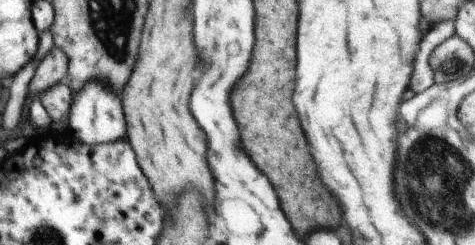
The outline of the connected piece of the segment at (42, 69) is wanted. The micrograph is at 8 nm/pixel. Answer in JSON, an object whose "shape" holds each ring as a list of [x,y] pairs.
{"shape":[[[53,46],[35,69],[29,83],[29,91],[38,95],[52,85],[65,81],[67,77],[67,55],[62,48]]]}

